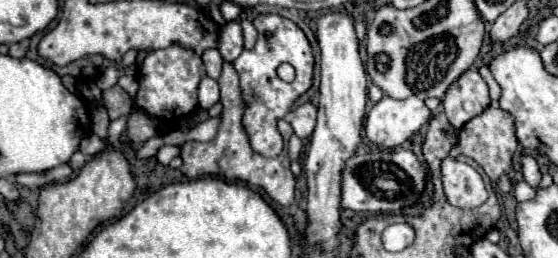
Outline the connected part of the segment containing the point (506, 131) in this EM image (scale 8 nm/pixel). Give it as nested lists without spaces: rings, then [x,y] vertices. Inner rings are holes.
[[[489,106],[482,114],[475,116],[468,124],[462,126],[454,152],[474,158],[492,180],[498,180],[502,174],[508,174],[510,178],[514,176],[512,156],[514,156],[516,148],[518,148],[518,140],[514,134],[512,116],[500,108]]]

